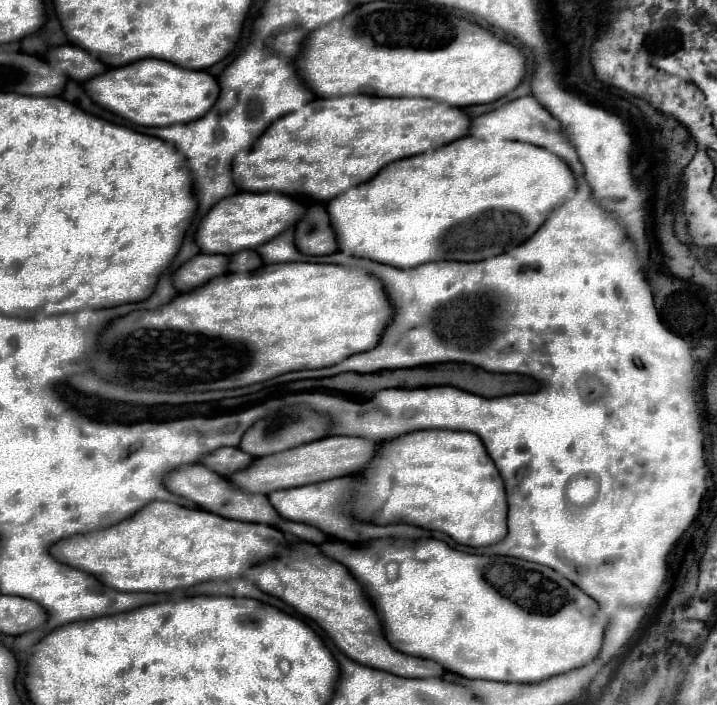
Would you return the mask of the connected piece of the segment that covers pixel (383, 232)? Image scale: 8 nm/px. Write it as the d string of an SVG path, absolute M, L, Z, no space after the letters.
M466 137L458 139L458 143L438 147L438 151L424 151L422 155L388 163L370 183L350 187L346 195L323 203L328 209L340 251L398 269L410 269L430 261L482 261L506 253L534 235L554 207L568 199L574 185L574 175L568 165L548 149L520 141L482 141Z

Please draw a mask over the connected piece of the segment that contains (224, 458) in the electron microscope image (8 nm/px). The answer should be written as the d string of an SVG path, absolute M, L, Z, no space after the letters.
M220 447L220 449L204 455L204 459L206 461L200 461L200 463L210 467L212 471L216 471L222 477L228 477L234 471L244 469L248 463L252 463L252 457L236 447Z

